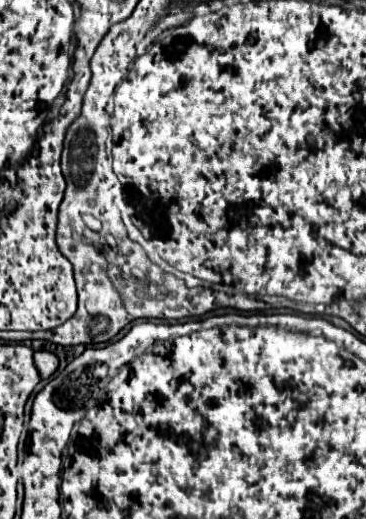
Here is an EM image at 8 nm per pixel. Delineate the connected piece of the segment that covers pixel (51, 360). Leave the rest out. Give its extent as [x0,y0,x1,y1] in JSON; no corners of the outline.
[35,352,59,380]

